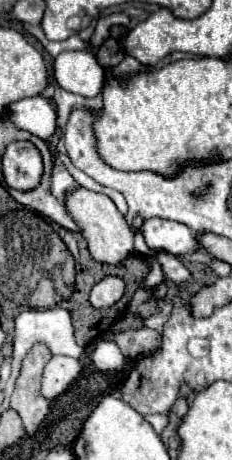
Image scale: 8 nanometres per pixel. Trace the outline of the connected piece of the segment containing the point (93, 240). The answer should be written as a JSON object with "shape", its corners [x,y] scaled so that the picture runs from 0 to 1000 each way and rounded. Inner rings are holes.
{"shape":[[[332,409],[280,426],[280,452],[323,478],[323,487],[349,496],[349,509],[366,513],[384,530],[384,548],[418,570],[453,574],[513,574],[556,552],[573,552],[573,496],[539,483],[530,465],[504,457],[478,430],[427,417],[392,417],[375,409]]]}

